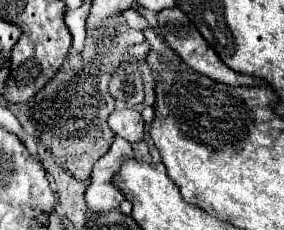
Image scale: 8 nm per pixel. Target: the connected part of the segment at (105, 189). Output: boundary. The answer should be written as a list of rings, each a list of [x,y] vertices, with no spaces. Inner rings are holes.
[[[116,138],[108,154],[94,164],[92,180],[86,190],[90,212],[108,212],[122,204],[122,192],[112,184],[112,178],[128,158],[134,158],[132,146],[126,140]]]

